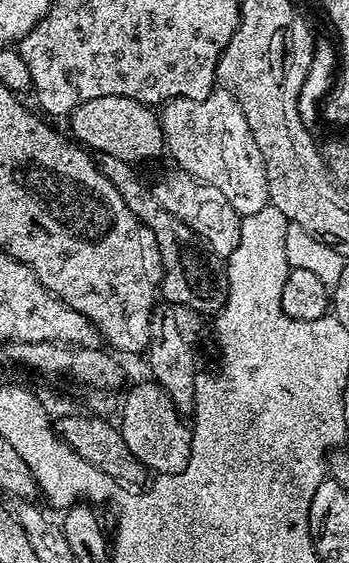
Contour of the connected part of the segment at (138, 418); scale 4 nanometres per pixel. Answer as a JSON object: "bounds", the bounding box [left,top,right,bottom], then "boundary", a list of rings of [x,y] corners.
{"bounds":[119,379,193,478],"boundary":[[[152,379],[139,382],[126,395],[125,401],[123,397],[120,413],[119,428],[123,443],[127,443],[131,455],[135,455],[135,459],[139,459],[139,463],[143,463],[150,474],[166,473],[167,476],[176,478],[182,473],[193,454],[193,431],[175,403],[171,403],[171,395],[167,395],[161,385]]]}

